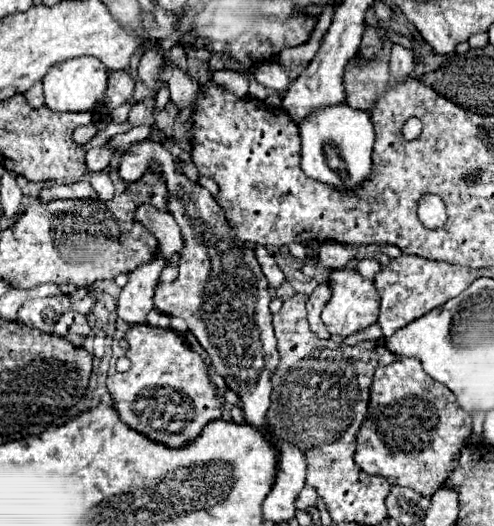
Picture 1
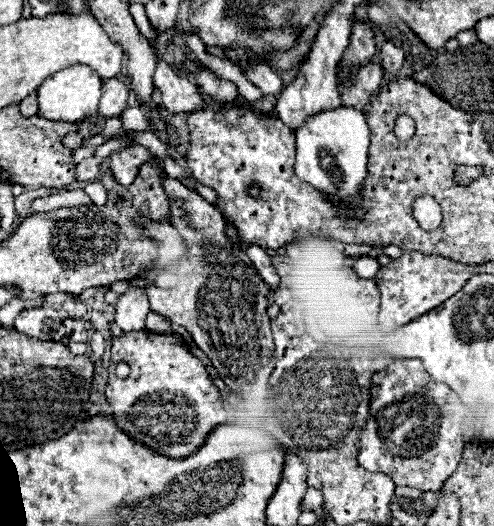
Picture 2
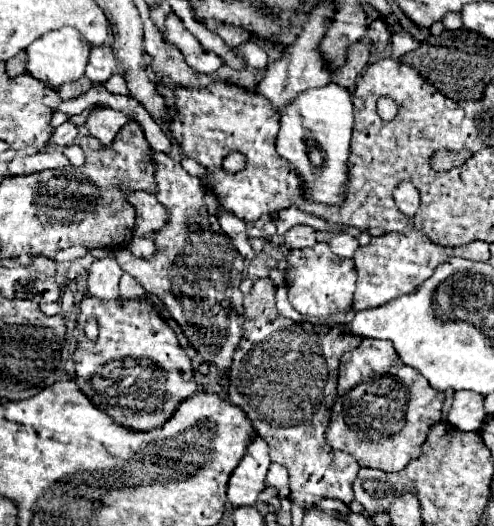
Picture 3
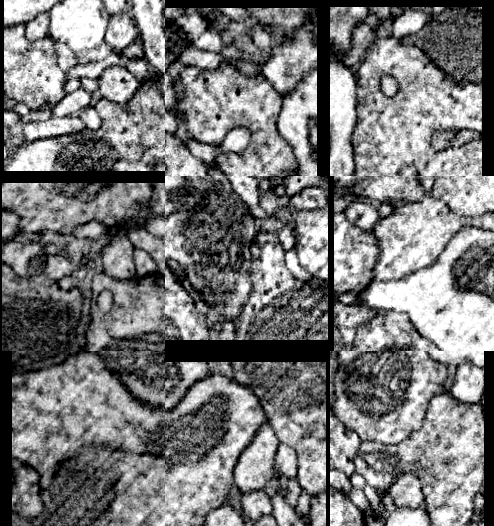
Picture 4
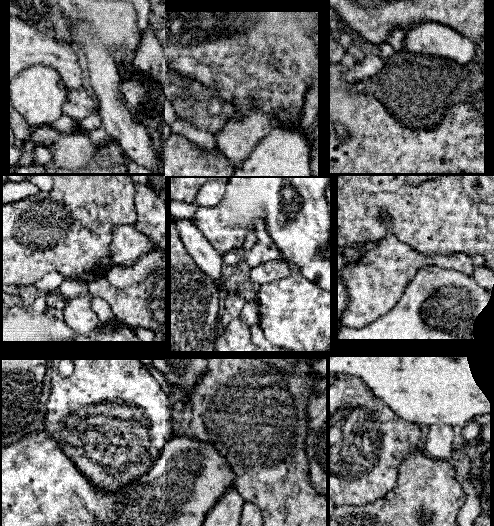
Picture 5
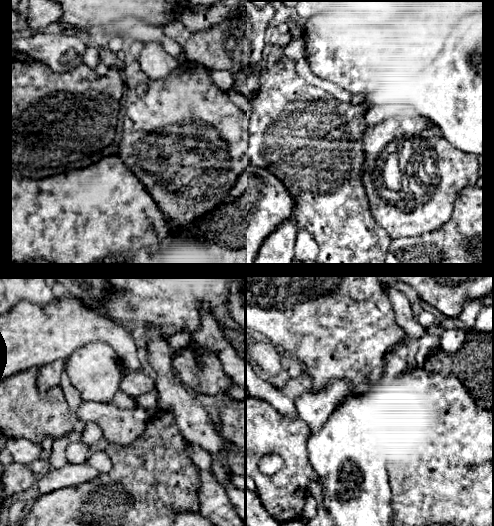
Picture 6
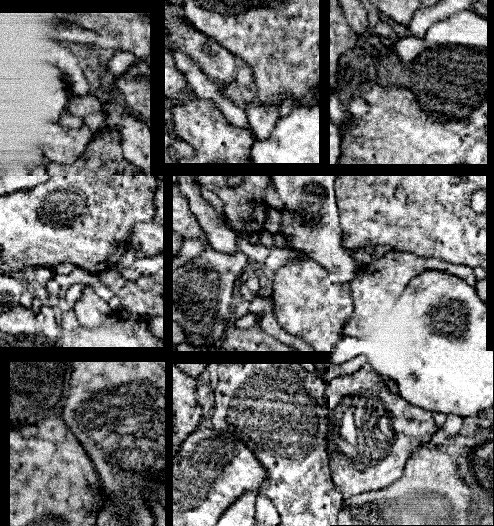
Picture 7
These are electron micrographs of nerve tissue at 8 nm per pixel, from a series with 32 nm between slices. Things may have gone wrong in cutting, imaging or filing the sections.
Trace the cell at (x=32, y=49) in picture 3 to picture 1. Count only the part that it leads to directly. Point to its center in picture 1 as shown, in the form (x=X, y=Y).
(x=78, y=85)

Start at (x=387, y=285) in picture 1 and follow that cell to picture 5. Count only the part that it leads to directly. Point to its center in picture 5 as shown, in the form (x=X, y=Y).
(x=374, y=284)

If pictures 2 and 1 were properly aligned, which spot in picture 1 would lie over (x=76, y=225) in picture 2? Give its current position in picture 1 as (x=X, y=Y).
(x=81, y=217)

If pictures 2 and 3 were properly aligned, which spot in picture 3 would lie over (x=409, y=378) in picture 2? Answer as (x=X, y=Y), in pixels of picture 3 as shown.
(x=377, y=359)

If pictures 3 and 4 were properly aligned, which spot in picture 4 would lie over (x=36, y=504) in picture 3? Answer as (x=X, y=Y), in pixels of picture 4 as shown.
(x=57, y=472)

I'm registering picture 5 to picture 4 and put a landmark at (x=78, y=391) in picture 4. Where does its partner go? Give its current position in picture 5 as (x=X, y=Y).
(x=32, y=470)

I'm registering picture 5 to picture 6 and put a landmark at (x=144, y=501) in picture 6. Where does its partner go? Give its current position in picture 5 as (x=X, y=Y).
(x=84, y=218)

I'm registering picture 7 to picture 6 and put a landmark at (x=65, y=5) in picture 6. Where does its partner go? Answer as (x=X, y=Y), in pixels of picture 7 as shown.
(x=1, y=247)

